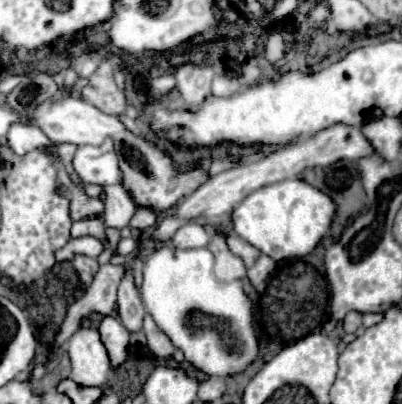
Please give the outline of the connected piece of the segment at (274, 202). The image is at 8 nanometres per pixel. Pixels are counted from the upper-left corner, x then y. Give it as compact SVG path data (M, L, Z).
M282 180L246 196L230 214L232 230L272 260L288 260L310 254L328 232L334 216L334 202L304 180Z

